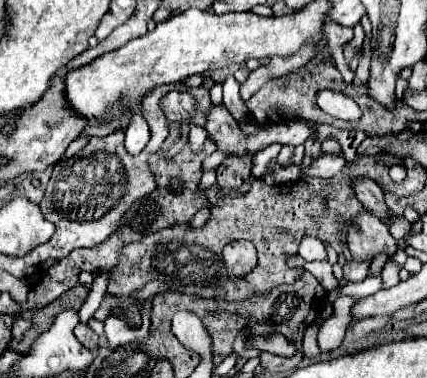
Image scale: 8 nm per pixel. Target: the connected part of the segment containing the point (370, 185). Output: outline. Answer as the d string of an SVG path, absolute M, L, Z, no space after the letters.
M360 176L360 178L352 180L352 190L354 190L356 198L364 204L364 208L370 210L370 212L374 212L378 218L388 220L392 216L390 208L384 202L384 194L382 194L380 186L372 178Z

